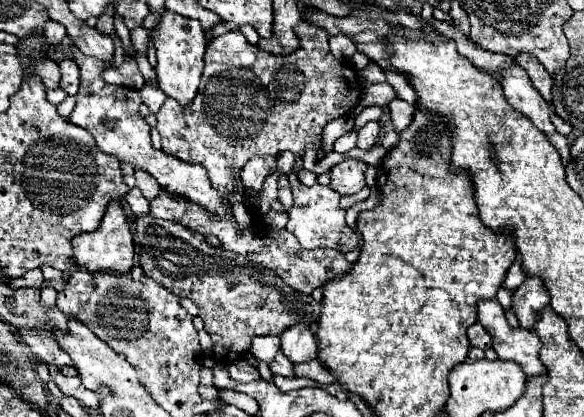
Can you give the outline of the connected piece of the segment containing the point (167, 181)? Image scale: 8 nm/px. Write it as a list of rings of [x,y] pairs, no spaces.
[[[74,49],[74,55],[80,67],[80,91],[76,95],[78,99],[76,107],[68,119],[76,123],[78,127],[86,129],[96,139],[96,145],[100,147],[100,151],[114,155],[120,161],[126,161],[136,169],[148,171],[152,177],[156,177],[156,181],[160,183],[164,191],[176,193],[180,197],[188,197],[200,207],[208,209],[208,213],[212,215],[218,215],[218,217],[232,215],[230,203],[214,189],[212,181],[208,181],[208,173],[204,171],[200,163],[192,165],[192,163],[180,161],[172,155],[166,155],[162,149],[154,149],[150,145],[150,125],[138,113],[142,105],[138,91],[130,87],[118,87],[118,85],[104,83],[104,79],[100,77],[100,73],[104,71],[104,61],[96,57],[86,57],[78,49]]]

